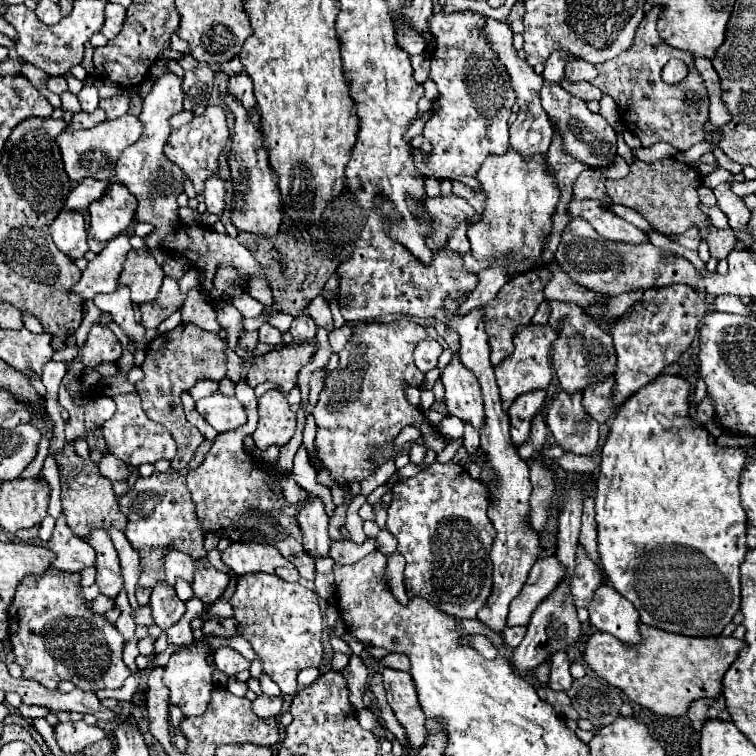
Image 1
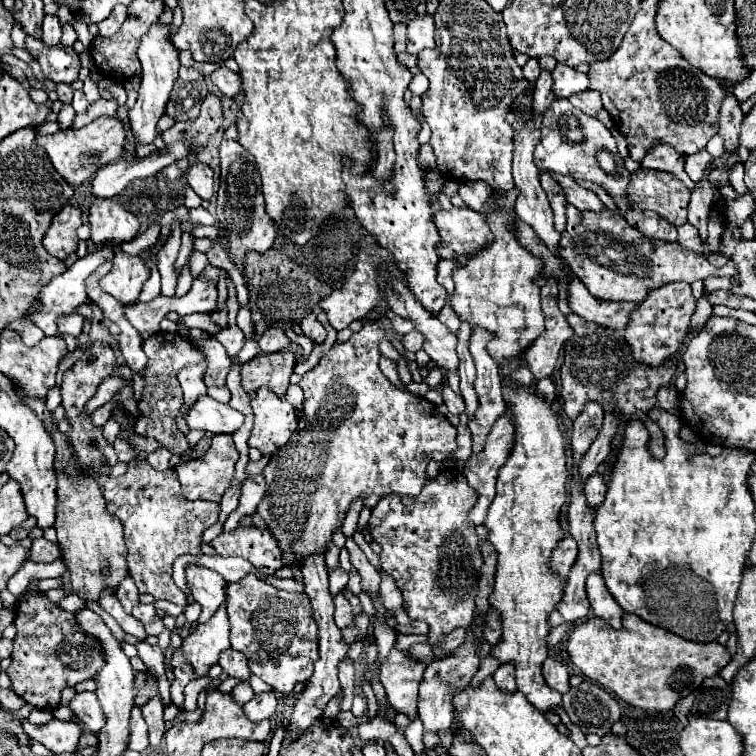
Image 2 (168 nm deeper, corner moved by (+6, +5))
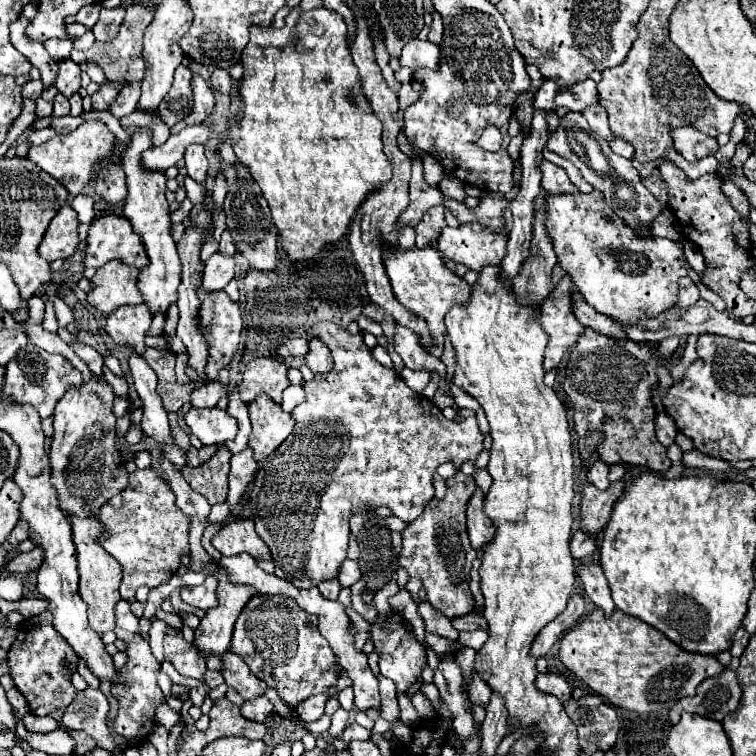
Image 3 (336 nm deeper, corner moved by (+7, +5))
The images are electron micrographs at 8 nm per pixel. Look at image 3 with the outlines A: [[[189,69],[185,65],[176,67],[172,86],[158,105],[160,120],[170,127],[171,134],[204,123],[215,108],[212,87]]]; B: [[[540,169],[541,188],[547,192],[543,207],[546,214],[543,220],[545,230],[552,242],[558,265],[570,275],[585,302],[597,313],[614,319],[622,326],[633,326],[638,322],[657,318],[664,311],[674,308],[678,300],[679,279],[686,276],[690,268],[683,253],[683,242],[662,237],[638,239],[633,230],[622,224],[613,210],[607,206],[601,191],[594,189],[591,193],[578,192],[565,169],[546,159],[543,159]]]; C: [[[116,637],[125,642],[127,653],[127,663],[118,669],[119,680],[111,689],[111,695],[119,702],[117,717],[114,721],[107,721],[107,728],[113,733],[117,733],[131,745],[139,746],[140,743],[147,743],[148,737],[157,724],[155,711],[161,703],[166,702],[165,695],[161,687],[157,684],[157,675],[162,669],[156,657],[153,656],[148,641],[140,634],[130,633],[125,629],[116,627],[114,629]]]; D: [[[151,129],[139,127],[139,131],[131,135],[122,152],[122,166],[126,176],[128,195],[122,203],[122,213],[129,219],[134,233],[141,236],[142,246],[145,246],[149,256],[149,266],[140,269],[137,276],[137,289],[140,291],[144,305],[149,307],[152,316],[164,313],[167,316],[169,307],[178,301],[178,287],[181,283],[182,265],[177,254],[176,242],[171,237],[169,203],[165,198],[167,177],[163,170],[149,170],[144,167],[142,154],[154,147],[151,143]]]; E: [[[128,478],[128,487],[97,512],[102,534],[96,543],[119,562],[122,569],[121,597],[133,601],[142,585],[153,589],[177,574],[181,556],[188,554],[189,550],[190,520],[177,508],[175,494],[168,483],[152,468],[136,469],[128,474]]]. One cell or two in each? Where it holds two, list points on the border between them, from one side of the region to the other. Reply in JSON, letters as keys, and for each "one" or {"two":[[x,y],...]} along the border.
{"A":{"two":[[192,73],[190,77],[192,106],[189,112],[170,128]]},"B":{"two":[[577,192],[561,191],[547,194]]},"C":"one","D":"one","E":"one"}

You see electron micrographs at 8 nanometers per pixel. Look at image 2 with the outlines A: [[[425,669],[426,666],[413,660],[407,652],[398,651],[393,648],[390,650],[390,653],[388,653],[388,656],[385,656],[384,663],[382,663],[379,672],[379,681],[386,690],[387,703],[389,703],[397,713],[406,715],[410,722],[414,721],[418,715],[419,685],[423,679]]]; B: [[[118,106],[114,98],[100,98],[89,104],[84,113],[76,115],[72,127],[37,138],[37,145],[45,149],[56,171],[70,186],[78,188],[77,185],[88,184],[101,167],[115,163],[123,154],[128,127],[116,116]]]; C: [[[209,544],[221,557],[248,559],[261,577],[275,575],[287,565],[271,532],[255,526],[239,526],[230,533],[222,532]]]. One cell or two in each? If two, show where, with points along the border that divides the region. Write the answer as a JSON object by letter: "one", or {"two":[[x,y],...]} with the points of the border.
{"A":"one","B":{"two":[[115,116],[102,115],[79,128],[71,127]]},"C":"one"}

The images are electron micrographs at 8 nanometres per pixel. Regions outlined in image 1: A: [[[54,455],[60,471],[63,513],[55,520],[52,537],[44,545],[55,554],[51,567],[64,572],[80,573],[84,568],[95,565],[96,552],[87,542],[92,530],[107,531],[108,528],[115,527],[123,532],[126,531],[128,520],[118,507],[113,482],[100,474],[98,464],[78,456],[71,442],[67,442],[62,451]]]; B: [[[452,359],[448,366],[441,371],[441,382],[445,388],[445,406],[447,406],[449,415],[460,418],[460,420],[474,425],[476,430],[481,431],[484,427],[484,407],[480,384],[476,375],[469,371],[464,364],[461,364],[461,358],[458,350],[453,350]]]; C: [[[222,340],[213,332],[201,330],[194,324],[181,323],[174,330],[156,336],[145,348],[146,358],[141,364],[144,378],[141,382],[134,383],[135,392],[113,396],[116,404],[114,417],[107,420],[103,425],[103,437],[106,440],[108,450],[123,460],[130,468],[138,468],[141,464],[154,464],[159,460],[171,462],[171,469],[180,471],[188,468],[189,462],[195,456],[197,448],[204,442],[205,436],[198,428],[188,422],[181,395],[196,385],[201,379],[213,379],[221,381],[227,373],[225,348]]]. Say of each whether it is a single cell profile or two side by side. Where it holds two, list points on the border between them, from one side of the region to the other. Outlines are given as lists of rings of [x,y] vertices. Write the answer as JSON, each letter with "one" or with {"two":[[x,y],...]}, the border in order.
{"A":{"two":[[63,513],[65,523],[71,531],[86,541]]},"B":"one","C":{"two":[[135,391],[140,398],[143,412],[163,426],[174,441],[176,452],[171,461]]}}

